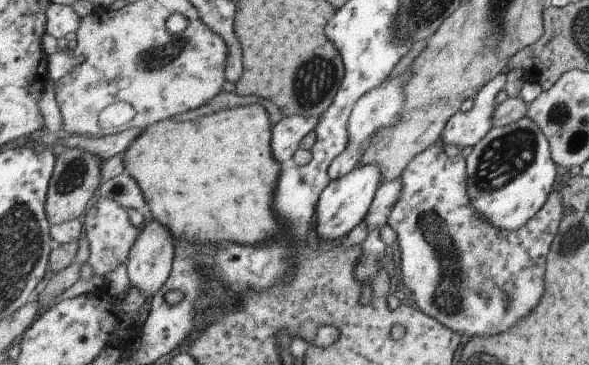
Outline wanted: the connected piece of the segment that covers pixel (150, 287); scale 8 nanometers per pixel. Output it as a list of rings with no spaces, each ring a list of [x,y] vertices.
[[[157,220],[150,221],[136,237],[128,255],[127,272],[129,281],[138,287],[140,294],[147,297],[157,294],[169,279],[174,266],[174,237],[175,235]]]

